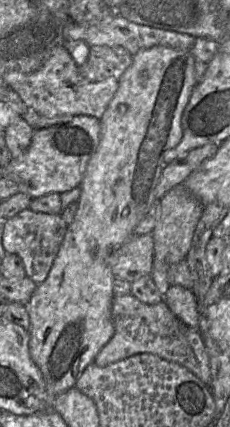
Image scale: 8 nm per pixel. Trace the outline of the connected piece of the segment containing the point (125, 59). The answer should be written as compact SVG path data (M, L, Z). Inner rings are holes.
M92 46L84 63L78 67L80 74L91 82L108 78L120 79L131 65L133 56L120 46Z

